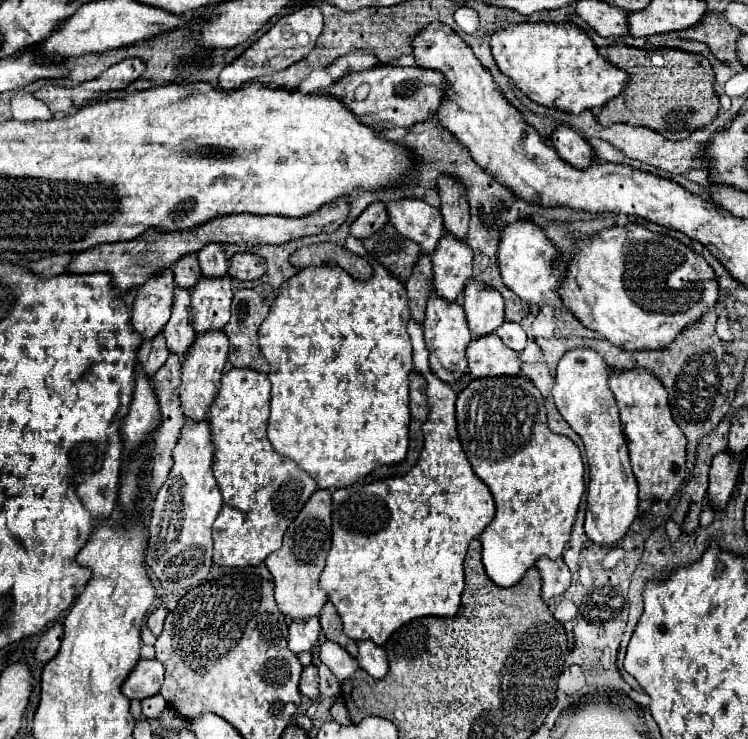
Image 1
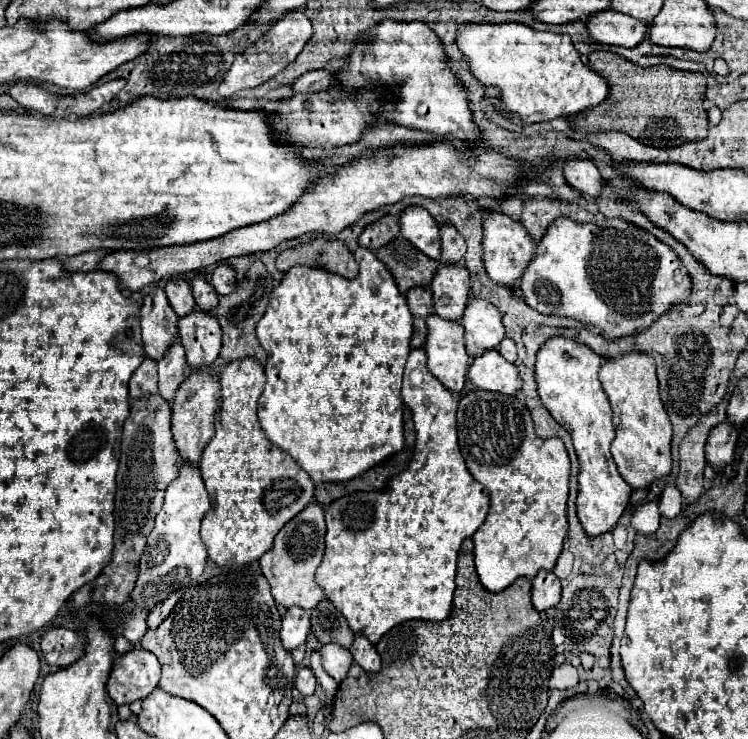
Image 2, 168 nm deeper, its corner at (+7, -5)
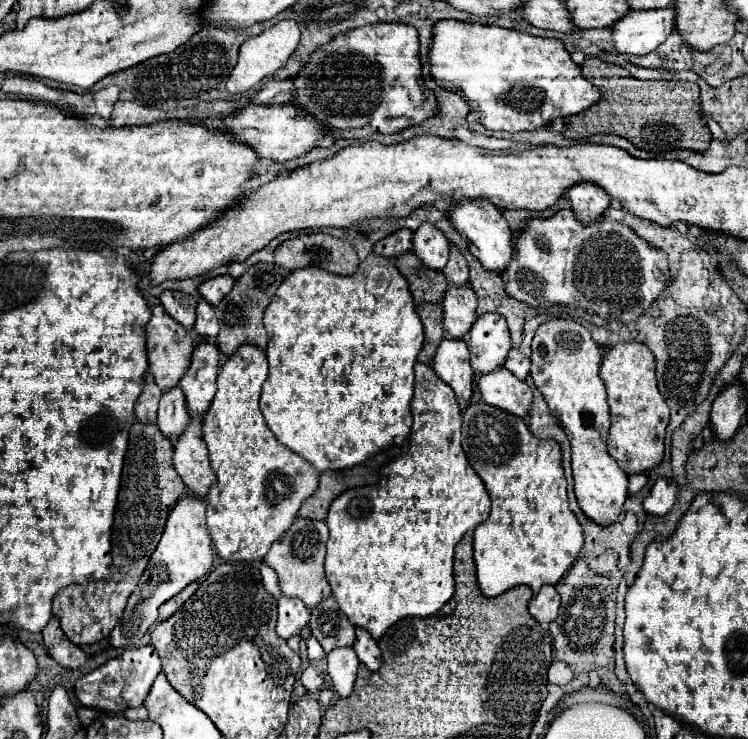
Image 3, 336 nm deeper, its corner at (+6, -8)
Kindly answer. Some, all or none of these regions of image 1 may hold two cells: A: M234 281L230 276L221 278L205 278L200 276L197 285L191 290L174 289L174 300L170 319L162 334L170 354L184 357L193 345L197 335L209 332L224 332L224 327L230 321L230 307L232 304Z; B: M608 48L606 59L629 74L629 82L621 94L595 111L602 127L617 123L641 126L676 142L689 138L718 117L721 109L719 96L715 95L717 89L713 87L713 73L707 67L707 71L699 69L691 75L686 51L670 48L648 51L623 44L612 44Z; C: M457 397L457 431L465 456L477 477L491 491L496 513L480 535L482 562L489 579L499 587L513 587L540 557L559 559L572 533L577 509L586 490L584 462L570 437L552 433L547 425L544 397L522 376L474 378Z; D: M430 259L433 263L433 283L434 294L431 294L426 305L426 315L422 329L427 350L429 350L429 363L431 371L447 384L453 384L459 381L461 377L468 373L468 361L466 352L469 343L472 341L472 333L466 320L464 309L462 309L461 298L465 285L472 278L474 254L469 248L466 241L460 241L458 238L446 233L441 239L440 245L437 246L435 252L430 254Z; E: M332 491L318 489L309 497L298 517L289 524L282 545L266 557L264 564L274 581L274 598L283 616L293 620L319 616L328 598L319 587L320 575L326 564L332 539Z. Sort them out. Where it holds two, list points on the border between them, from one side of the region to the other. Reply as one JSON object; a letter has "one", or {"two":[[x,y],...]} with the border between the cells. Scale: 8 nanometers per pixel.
{"A":{"two":[[190,290],[191,322],[196,335]]},"B":"one","C":"one","D":{"two":[[435,293],[449,302],[457,301],[460,303]]},"E":"one"}

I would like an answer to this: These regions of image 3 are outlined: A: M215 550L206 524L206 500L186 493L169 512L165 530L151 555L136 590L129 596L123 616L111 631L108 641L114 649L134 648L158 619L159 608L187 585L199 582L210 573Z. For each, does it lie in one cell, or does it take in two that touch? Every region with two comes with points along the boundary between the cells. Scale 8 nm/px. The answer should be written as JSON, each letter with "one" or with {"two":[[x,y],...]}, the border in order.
{"A":"one"}

